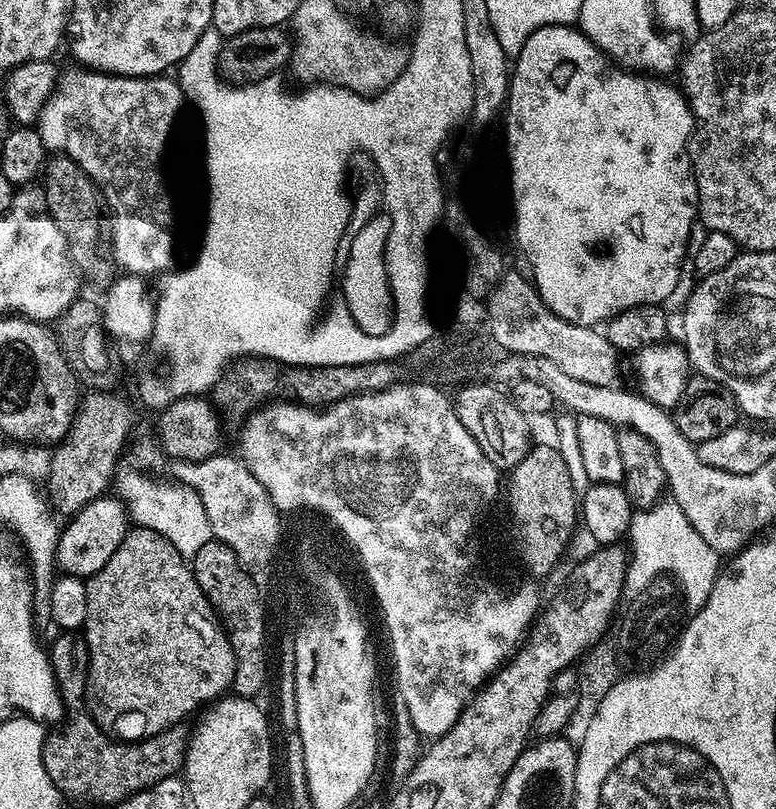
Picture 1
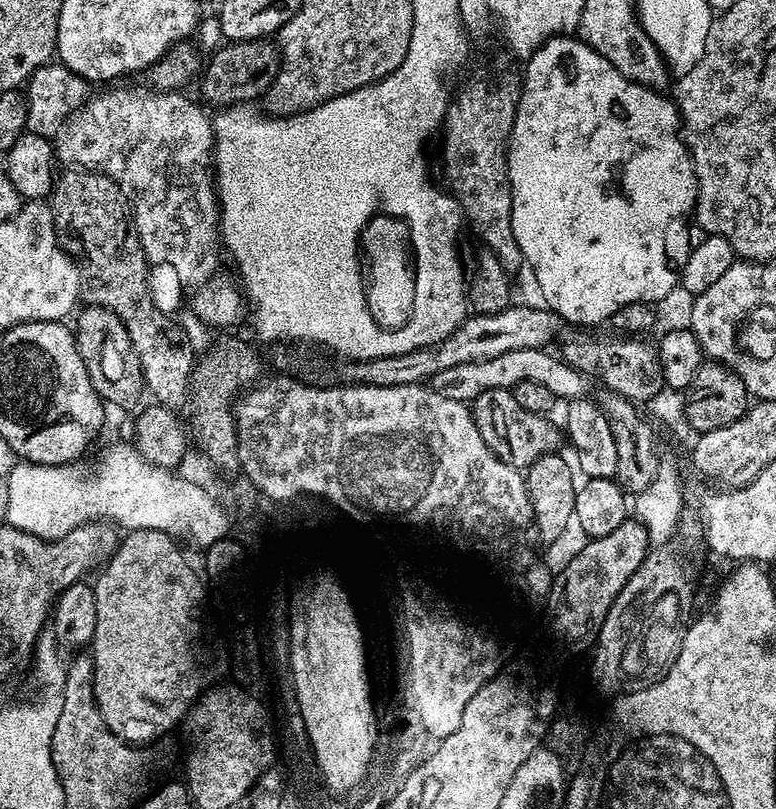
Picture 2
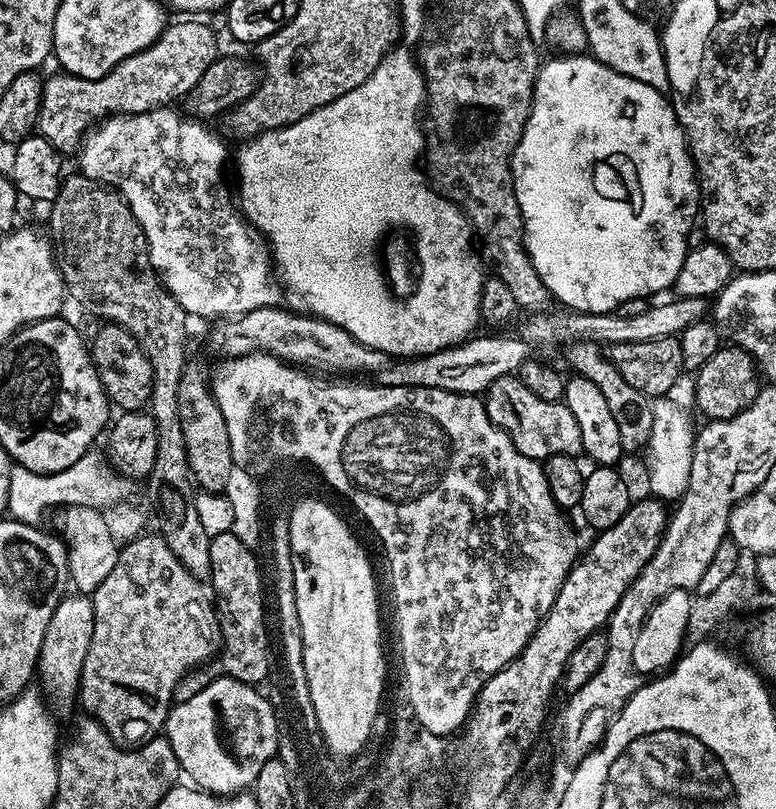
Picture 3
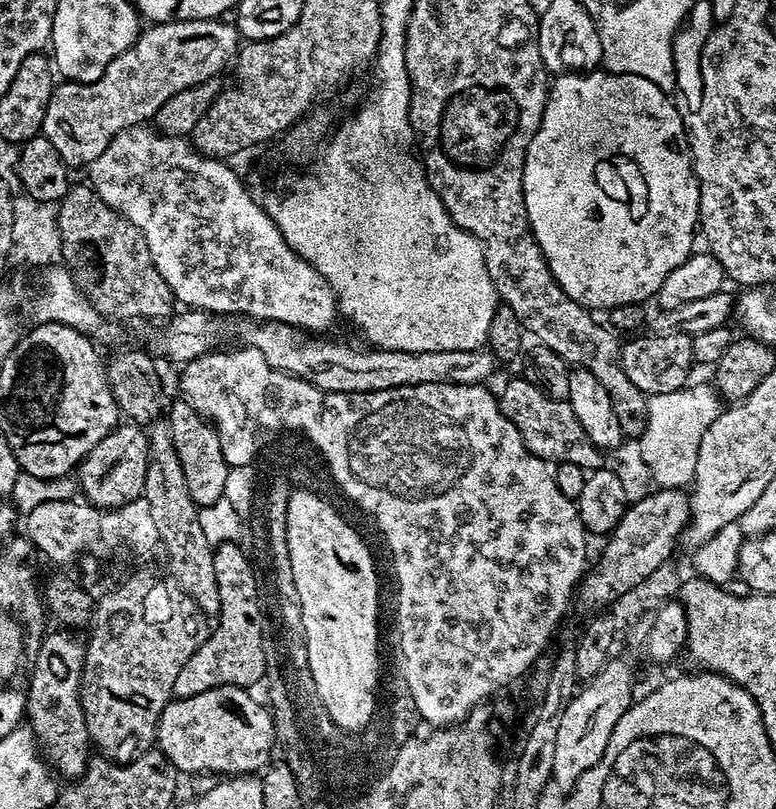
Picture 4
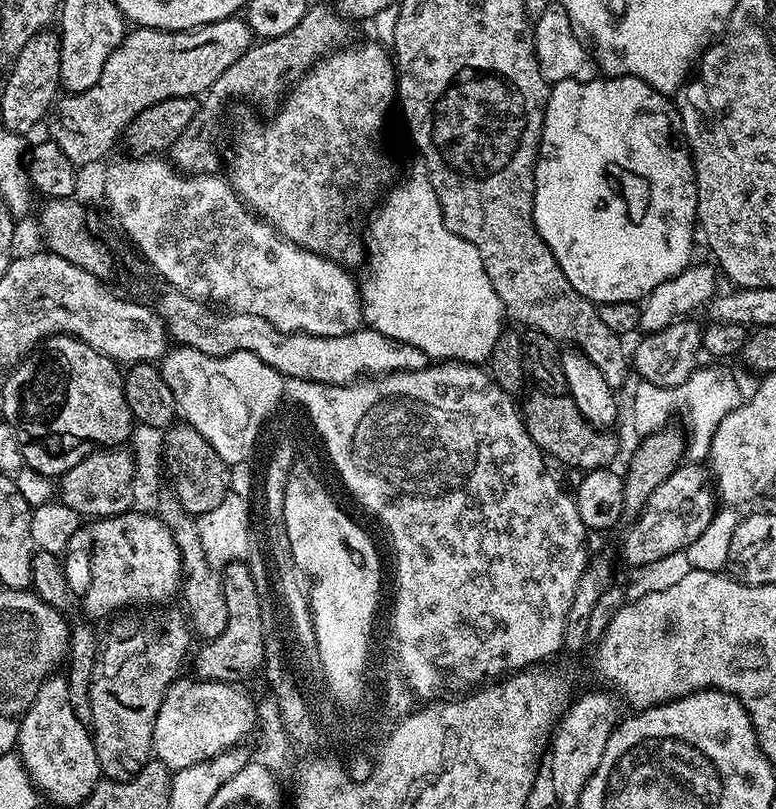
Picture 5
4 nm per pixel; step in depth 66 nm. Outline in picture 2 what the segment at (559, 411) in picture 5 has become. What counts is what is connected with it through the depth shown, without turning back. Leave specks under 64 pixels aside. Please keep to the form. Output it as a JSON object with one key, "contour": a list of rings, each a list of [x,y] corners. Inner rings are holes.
{"contour":[[[511,388],[486,390],[481,396],[471,401],[470,407],[473,420],[483,425],[489,433],[492,431],[498,439],[508,443],[507,459],[517,466],[533,464],[539,456],[544,456],[547,452],[555,452],[561,447],[559,445],[560,440],[562,444],[561,429],[559,427],[556,429],[548,421],[547,415],[526,410],[526,406],[522,406],[518,398],[514,398]]]}

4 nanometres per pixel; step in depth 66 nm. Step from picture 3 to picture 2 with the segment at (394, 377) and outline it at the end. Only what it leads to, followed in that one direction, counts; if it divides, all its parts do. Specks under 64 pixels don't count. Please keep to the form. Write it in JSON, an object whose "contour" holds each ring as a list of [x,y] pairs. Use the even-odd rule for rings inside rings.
{"contour":[[[523,348],[522,350],[506,350],[506,354],[498,354],[489,360],[482,360],[478,362],[466,362],[460,366],[450,366],[448,370],[442,370],[434,374],[430,381],[430,387],[438,394],[442,394],[446,398],[454,398],[455,400],[462,400],[471,402],[477,396],[481,396],[486,390],[491,388],[515,388],[518,382],[523,380],[530,380],[532,382],[542,382],[542,386],[546,386],[548,390],[553,392],[561,401],[567,402],[585,395],[584,392],[590,384],[589,377],[580,372],[576,368],[572,368],[559,355],[551,356],[551,351],[542,348]]]}

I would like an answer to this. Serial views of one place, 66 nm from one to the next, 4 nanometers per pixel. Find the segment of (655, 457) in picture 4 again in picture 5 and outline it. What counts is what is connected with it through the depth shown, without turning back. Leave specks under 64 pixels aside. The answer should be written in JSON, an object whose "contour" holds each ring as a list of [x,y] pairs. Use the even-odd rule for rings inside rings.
{"contour":[[[714,362],[712,364],[714,365],[701,365],[683,389],[665,389],[641,380],[636,382],[630,419],[634,422],[635,429],[641,438],[665,427],[671,421],[669,418],[674,410],[686,412],[688,428],[686,427],[685,457],[691,463],[700,464],[707,461],[718,423],[722,422],[727,414],[732,413],[744,401],[738,390],[736,372],[722,365],[725,363]]]}

